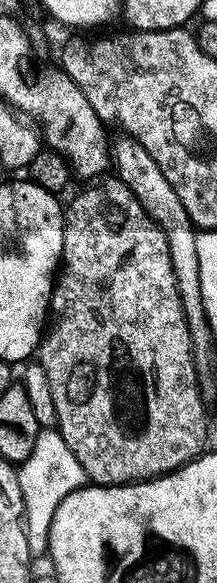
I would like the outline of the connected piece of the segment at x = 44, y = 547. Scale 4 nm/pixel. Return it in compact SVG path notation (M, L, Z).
M41 431L38 442L28 460L19 469L20 485L26 502L26 518L28 519L28 537L33 557L48 556L48 539L50 526L54 522L54 514L58 514L58 506L62 506L60 498L65 498L66 492L74 490L74 486L85 487L86 477L84 467L74 458L70 446L62 439L59 431Z

